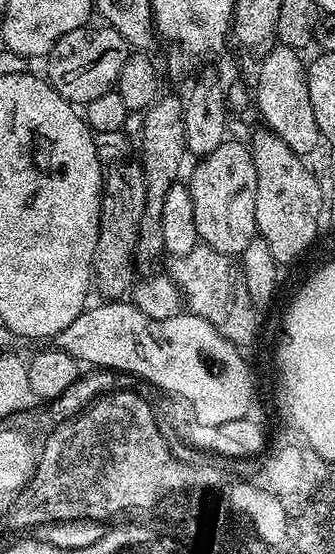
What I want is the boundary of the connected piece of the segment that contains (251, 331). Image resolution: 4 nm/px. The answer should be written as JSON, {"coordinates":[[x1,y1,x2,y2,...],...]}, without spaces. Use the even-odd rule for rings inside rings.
{"coordinates":[[199,244,196,248,192,248,192,252,177,258,173,264,175,266,172,279,178,286,178,291,182,293,185,309,189,313,208,320,208,324,212,324,212,328,221,331,229,342,239,348,247,348,246,346,252,345,257,340,259,311,252,304,252,296,248,296,248,284,244,284,244,276,239,263,231,255,221,254,211,246]]}

